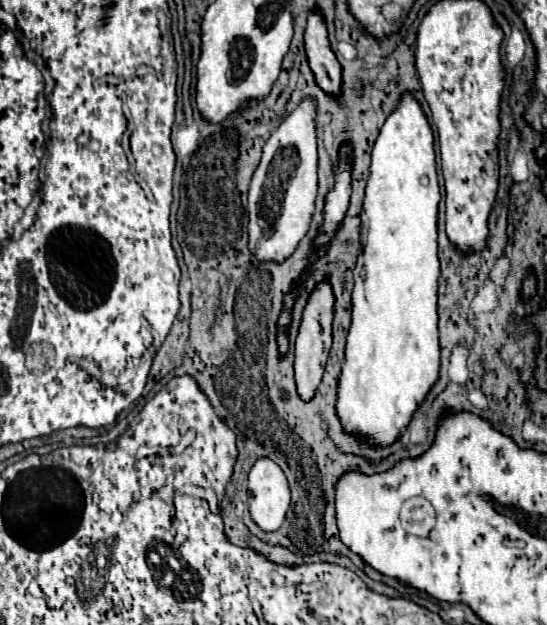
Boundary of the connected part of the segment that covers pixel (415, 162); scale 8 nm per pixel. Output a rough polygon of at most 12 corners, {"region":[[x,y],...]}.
{"region":[[434,136],[372,150],[336,412],[392,444],[438,380]]}

